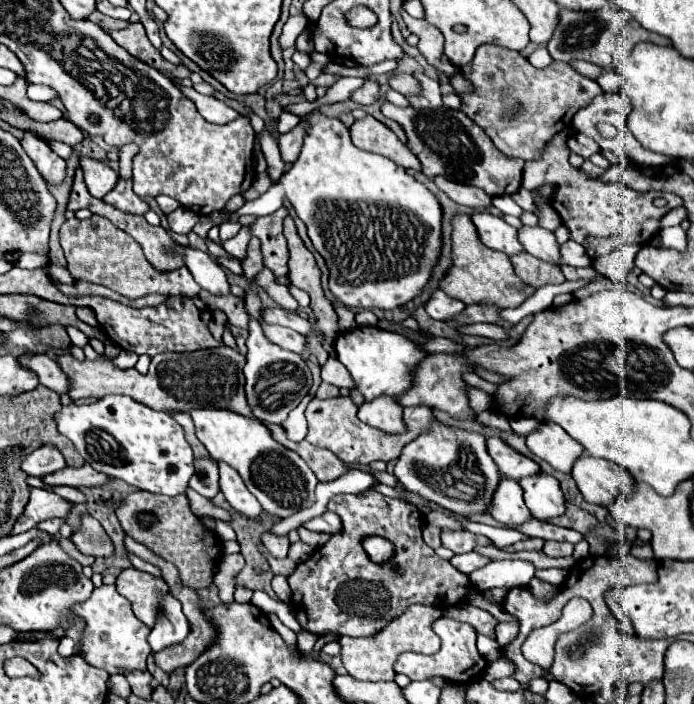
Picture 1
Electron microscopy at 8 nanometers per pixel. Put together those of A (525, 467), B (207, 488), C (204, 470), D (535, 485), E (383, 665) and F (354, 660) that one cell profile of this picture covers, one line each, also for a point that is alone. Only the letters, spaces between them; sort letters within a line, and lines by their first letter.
A
B C
D
E F

